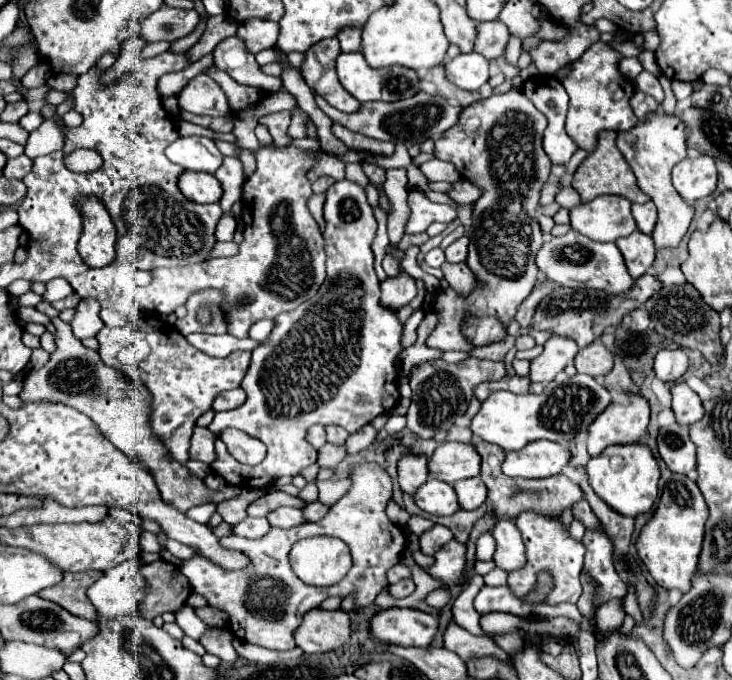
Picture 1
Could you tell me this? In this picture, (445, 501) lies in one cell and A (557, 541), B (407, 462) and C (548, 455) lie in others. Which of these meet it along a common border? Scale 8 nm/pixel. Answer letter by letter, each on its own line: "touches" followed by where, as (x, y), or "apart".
A: apart
B: touches (420, 485)
C: apart

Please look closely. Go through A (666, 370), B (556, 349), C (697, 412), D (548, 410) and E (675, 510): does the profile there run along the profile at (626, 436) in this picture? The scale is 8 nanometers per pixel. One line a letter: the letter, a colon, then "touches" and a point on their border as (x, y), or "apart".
A: apart
B: apart
C: apart
D: touches (598, 415)
E: apart

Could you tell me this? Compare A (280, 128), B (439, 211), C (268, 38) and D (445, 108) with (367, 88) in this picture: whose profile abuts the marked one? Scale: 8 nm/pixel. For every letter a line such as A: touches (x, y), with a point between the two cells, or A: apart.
A: apart
B: apart
C: apart
D: touches (390, 101)

